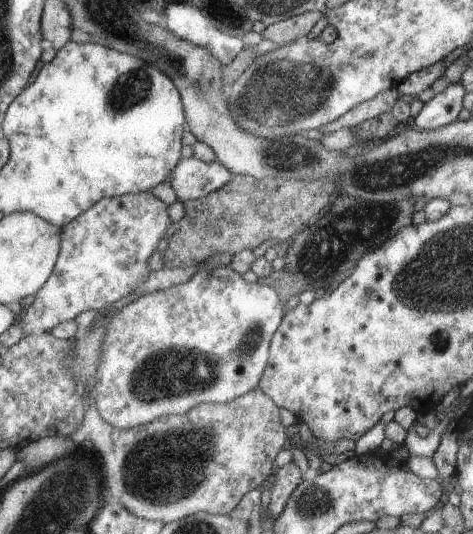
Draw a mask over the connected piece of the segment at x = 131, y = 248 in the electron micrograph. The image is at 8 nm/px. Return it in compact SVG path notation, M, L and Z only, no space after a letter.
M151 191L102 198L87 212L68 222L62 227L64 231L61 241L62 249L60 258L56 262L55 272L35 293L34 302L27 307L25 310L27 313L20 320L25 335L49 333L54 326L74 320L86 310L94 310L99 314L108 305L139 289L152 274L147 264L149 256L157 248L157 242L165 236L169 224L171 224L171 218L167 214L167 204L163 204Z

